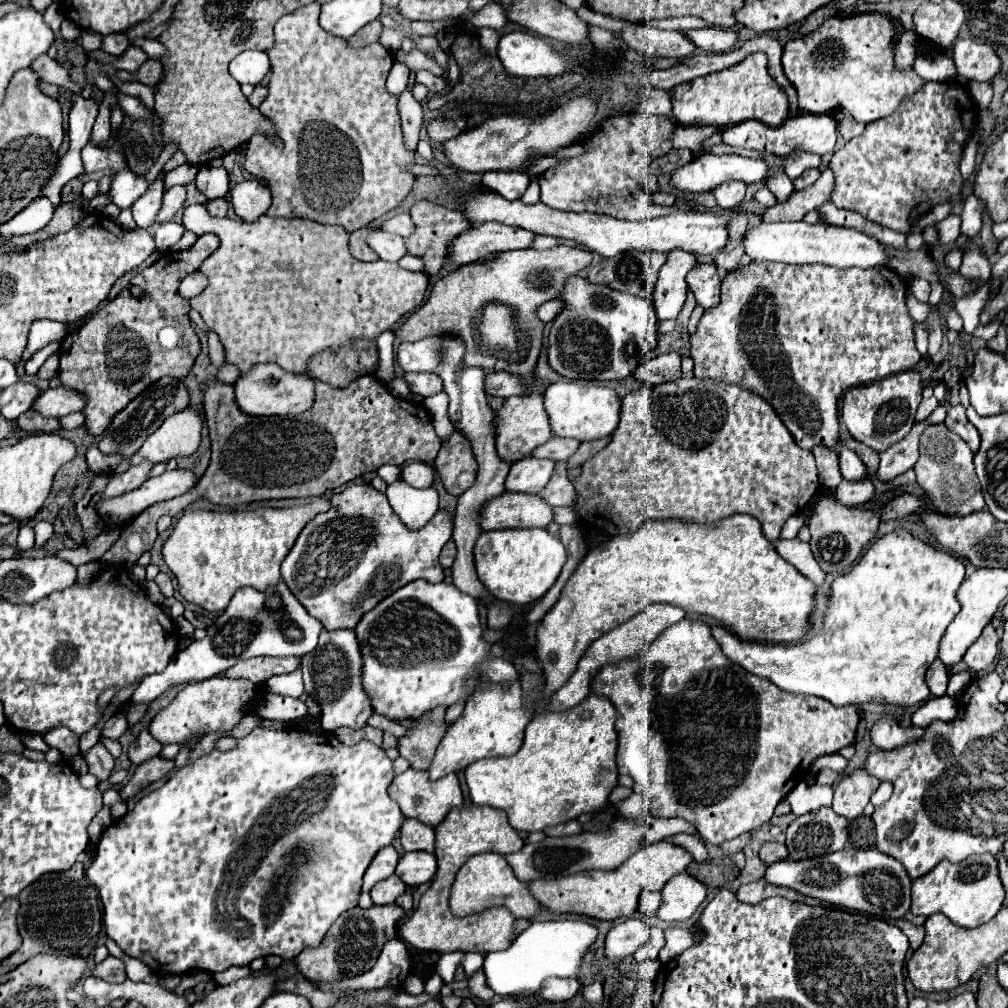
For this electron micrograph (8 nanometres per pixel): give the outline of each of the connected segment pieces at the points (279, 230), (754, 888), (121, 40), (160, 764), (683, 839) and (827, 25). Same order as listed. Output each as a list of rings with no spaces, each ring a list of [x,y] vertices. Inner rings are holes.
[[[200,203],[184,209],[182,223],[196,235],[216,233],[220,237],[220,247],[198,269],[206,275],[208,287],[190,299],[190,307],[216,331],[224,345],[226,361],[238,365],[242,373],[256,363],[276,363],[288,373],[308,373],[312,355],[356,343],[358,339],[376,341],[384,331],[394,331],[404,315],[414,313],[424,303],[428,289],[426,273],[406,271],[396,263],[380,259],[374,263],[354,259],[348,245],[348,231],[342,225],[322,225],[302,217],[272,219],[266,215],[254,223],[244,219],[216,219]]]
[[[764,879],[754,881],[754,883],[748,883],[748,885],[742,885],[742,887],[736,891],[736,899],[740,899],[742,903],[750,903],[750,905],[760,903],[760,901],[764,901],[764,899],[768,899],[768,897],[774,897],[774,895],[786,897],[786,899],[790,899],[790,901],[802,901],[802,903],[814,901],[814,899],[808,899],[808,897],[804,897],[804,895],[796,895],[796,891],[788,891],[788,889],[784,889],[784,887],[772,887],[772,885],[768,885]]]
[[[115,33],[104,36],[102,50],[110,55],[120,57],[129,46],[126,33]]]
[[[148,759],[144,763],[140,763],[134,771],[134,775],[130,777],[130,781],[120,789],[120,797],[122,801],[128,801],[130,797],[134,797],[140,789],[148,787],[150,783],[162,779],[170,769],[174,767],[174,761],[168,761],[168,759]]]
[[[678,833],[678,835],[668,837],[668,841],[672,841],[672,843],[684,847],[686,851],[690,851],[696,861],[706,861],[706,859],[708,859],[708,849],[706,849],[706,845],[700,841],[700,837],[696,837],[696,835]]]
[[[858,13],[850,17],[832,17],[824,21],[816,31],[792,39],[784,45],[782,67],[788,81],[798,91],[800,109],[804,113],[834,113],[836,109],[846,109],[856,121],[872,123],[882,117],[892,115],[904,99],[918,93],[928,81],[922,79],[912,67],[900,69],[894,61],[896,53],[896,25],[894,19],[882,13]]]

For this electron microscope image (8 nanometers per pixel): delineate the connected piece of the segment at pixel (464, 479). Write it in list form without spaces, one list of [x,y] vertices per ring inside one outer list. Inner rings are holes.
[[[454,429],[454,433],[444,441],[434,461],[434,469],[438,471],[446,491],[452,495],[464,493],[474,483],[478,461],[472,453],[470,441],[460,429]]]

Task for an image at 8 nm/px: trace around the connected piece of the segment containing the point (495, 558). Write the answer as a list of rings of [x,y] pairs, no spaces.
[[[546,529],[482,531],[474,545],[474,563],[478,579],[496,599],[518,607],[528,607],[536,603],[554,585],[566,559],[566,547]]]

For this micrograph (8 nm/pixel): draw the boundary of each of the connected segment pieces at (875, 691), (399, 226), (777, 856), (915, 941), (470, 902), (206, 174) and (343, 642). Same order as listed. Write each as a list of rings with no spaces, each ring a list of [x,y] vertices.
[[[900,527],[882,535],[854,565],[850,573],[844,573],[832,581],[830,595],[826,601],[826,615],[822,631],[806,639],[804,643],[774,645],[774,643],[752,643],[738,639],[730,629],[712,625],[712,637],[718,641],[722,653],[744,667],[748,673],[764,677],[790,693],[806,693],[828,699],[836,707],[878,703],[892,707],[912,707],[928,699],[930,689],[924,683],[926,669],[938,657],[938,643],[948,623],[960,611],[956,597],[958,587],[966,575],[966,565],[952,553],[940,551],[930,543],[914,537],[908,529]]]
[[[398,213],[398,215],[382,221],[380,223],[380,229],[382,231],[388,231],[388,233],[394,233],[394,235],[400,235],[400,237],[408,237],[414,231],[412,219],[410,219],[408,213]]]
[[[766,841],[766,843],[762,843],[762,847],[760,847],[760,859],[764,859],[764,861],[774,863],[774,861],[780,861],[780,859],[786,859],[786,857],[788,857],[788,851],[786,851],[784,843]]]
[[[898,919],[898,921],[894,921],[894,925],[900,927],[906,933],[906,937],[910,939],[910,947],[912,949],[918,949],[922,945],[922,941],[924,941],[924,927],[916,927],[916,925],[908,923],[906,919]]]
[[[480,853],[472,859],[468,859],[452,885],[452,893],[450,893],[450,909],[454,915],[468,915],[468,913],[476,913],[476,911],[484,911],[492,905],[504,905],[512,911],[512,915],[516,915],[518,919],[532,919],[538,911],[540,911],[540,903],[532,897],[528,883],[518,881],[512,873],[512,869],[508,867],[508,863],[504,863],[504,857],[498,853]]]
[[[200,167],[196,175],[196,187],[208,199],[226,197],[230,191],[228,171],[224,167]]]
[[[322,629],[316,651],[302,657],[300,669],[304,673],[306,693],[314,697],[322,709],[320,721],[326,731],[334,731],[338,727],[362,729],[366,725],[372,715],[372,705],[360,687],[360,649],[352,629]]]

